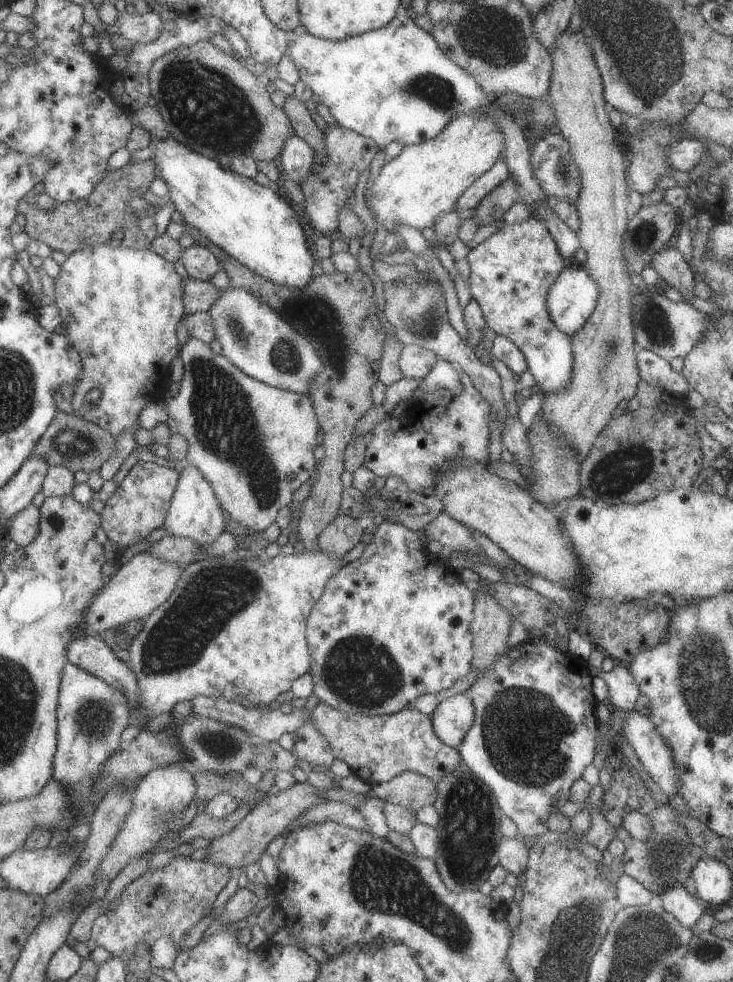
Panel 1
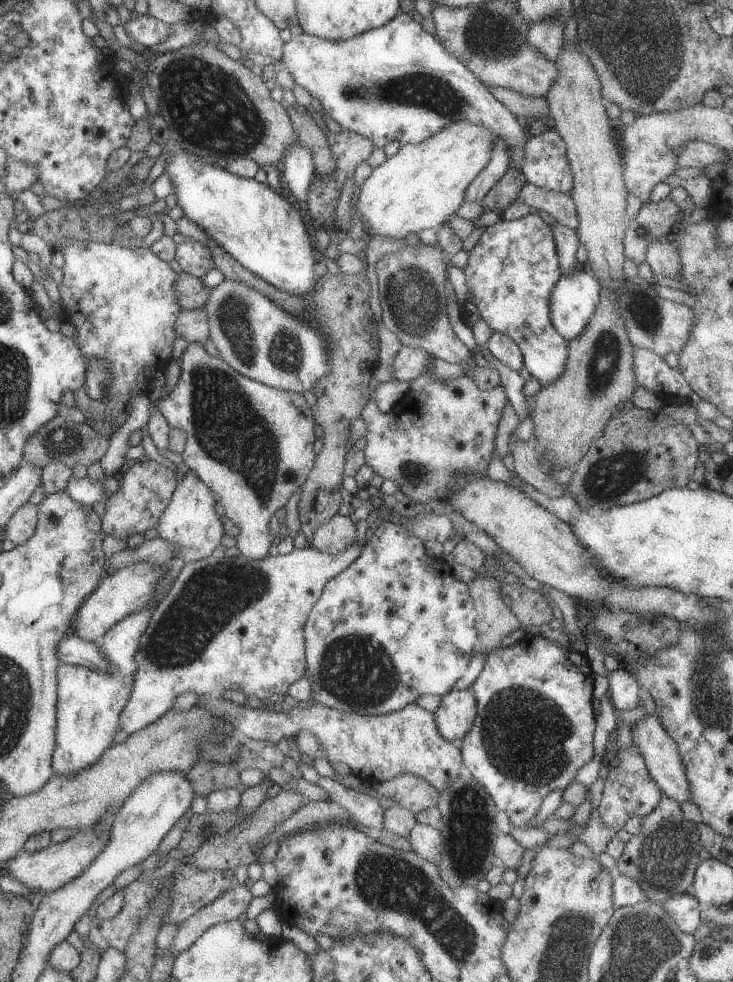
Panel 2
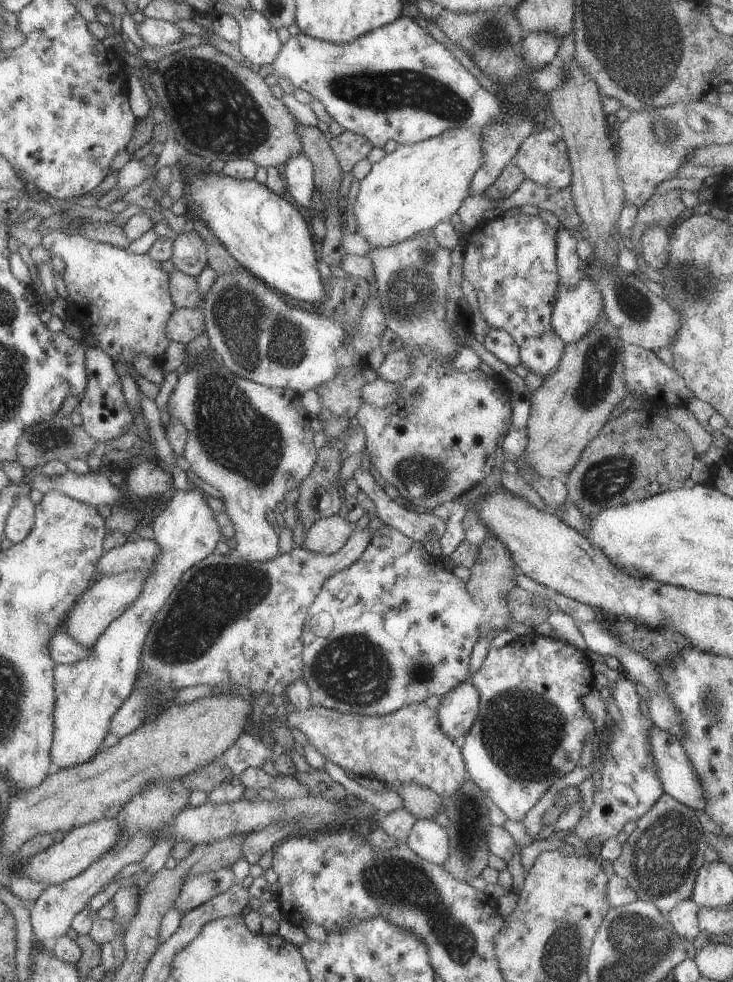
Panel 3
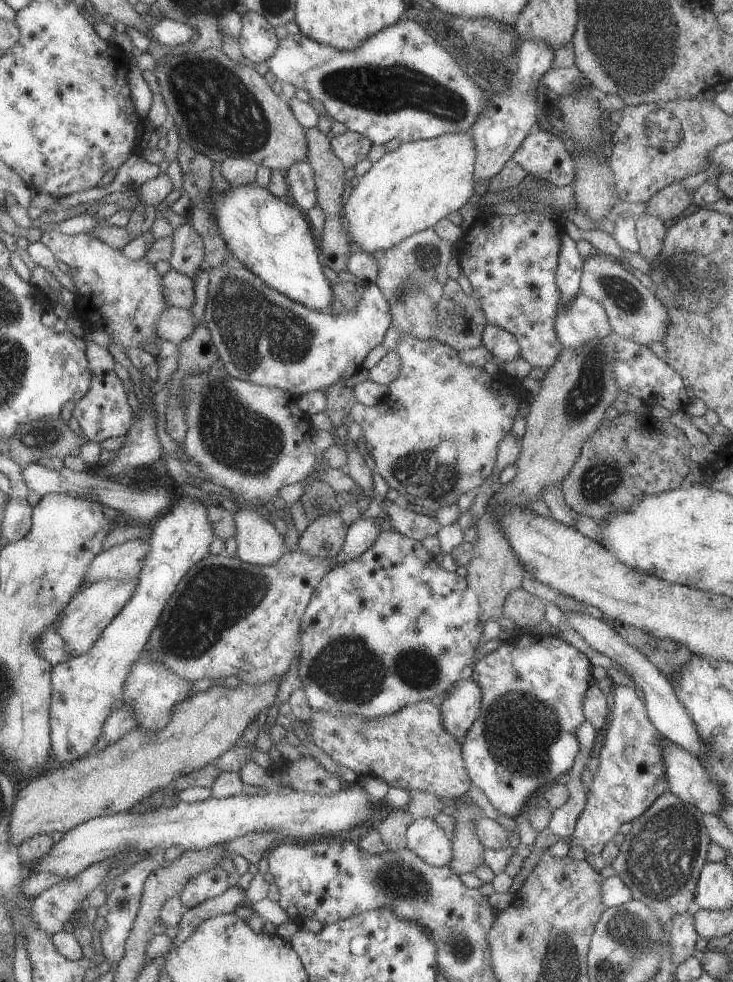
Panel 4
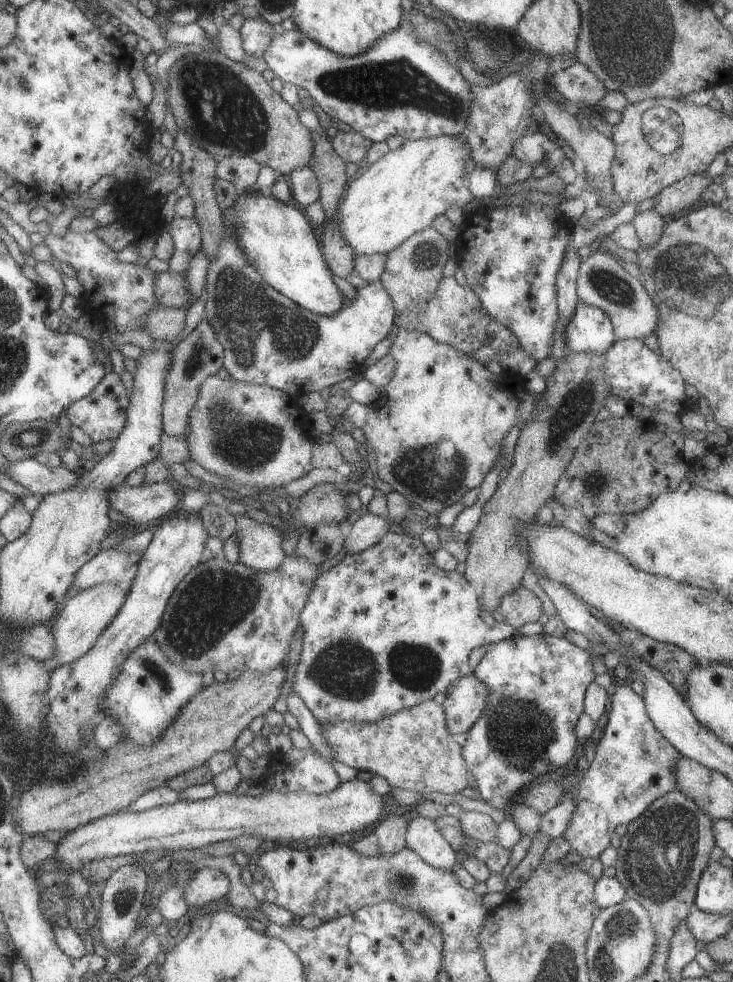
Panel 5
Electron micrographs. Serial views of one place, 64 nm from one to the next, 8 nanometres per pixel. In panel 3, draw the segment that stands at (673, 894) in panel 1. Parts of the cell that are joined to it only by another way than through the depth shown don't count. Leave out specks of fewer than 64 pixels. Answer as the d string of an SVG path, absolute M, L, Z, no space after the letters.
M691 897L671 907L666 914L671 932L677 933L688 941L693 941L699 931L698 910L698 904Z

